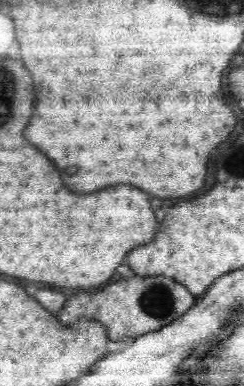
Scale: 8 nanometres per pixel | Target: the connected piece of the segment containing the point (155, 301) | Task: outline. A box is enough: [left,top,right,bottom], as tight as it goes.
[59,275,197,345]

